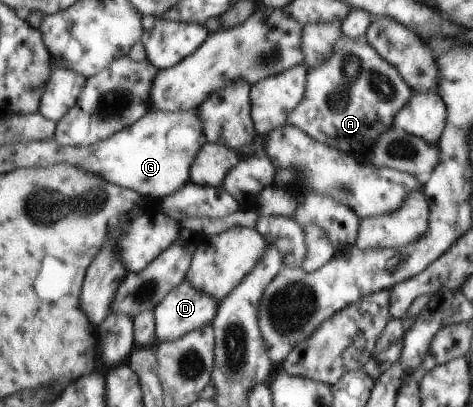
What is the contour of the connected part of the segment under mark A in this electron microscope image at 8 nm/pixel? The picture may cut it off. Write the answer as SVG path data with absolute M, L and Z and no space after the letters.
M342 34L333 46L333 56L315 68L308 68L308 89L300 105L289 114L287 124L305 130L305 134L312 135L317 142L335 150L361 155L377 144L381 134L394 126L393 118L397 118L403 106L413 98L413 93L395 67L381 58L376 47L367 42L366 36L347 38Z

